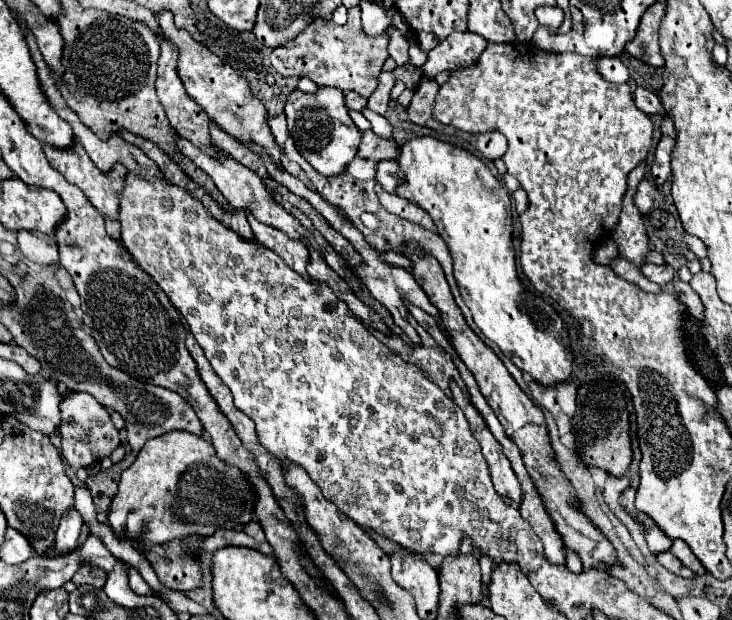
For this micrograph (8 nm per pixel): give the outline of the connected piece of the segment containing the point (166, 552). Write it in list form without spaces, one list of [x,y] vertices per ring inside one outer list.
[[[192,537],[192,541],[168,541],[168,545],[152,549],[146,557],[162,585],[176,591],[190,591],[202,585],[196,549],[198,537]]]

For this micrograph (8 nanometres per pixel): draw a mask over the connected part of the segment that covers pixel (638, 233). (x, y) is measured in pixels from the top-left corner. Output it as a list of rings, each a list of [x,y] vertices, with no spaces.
[[[646,161],[636,165],[636,169],[632,169],[632,173],[628,175],[628,193],[624,195],[624,201],[622,201],[620,225],[612,235],[620,253],[636,267],[642,267],[646,263],[646,255],[650,251],[648,233],[642,223],[642,215],[634,205],[634,195],[636,195],[638,183],[644,179],[644,173],[646,173]]]

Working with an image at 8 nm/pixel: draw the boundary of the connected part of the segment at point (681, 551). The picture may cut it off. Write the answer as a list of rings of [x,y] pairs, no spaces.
[[[676,539],[676,541],[672,541],[672,547],[670,547],[670,553],[674,553],[690,571],[694,571],[696,575],[704,575],[706,573],[706,569],[704,569],[704,565],[696,559],[696,555],[690,551],[690,547],[684,543],[684,541],[680,541],[680,539]]]

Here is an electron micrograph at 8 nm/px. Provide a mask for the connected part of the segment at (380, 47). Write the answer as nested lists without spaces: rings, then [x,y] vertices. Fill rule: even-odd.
[[[348,9],[348,23],[338,27],[334,21],[316,19],[286,45],[272,51],[272,67],[284,77],[308,77],[316,85],[336,87],[346,91],[356,91],[362,97],[370,97],[376,89],[378,75],[388,57],[388,35],[366,37],[360,25],[360,9]]]

